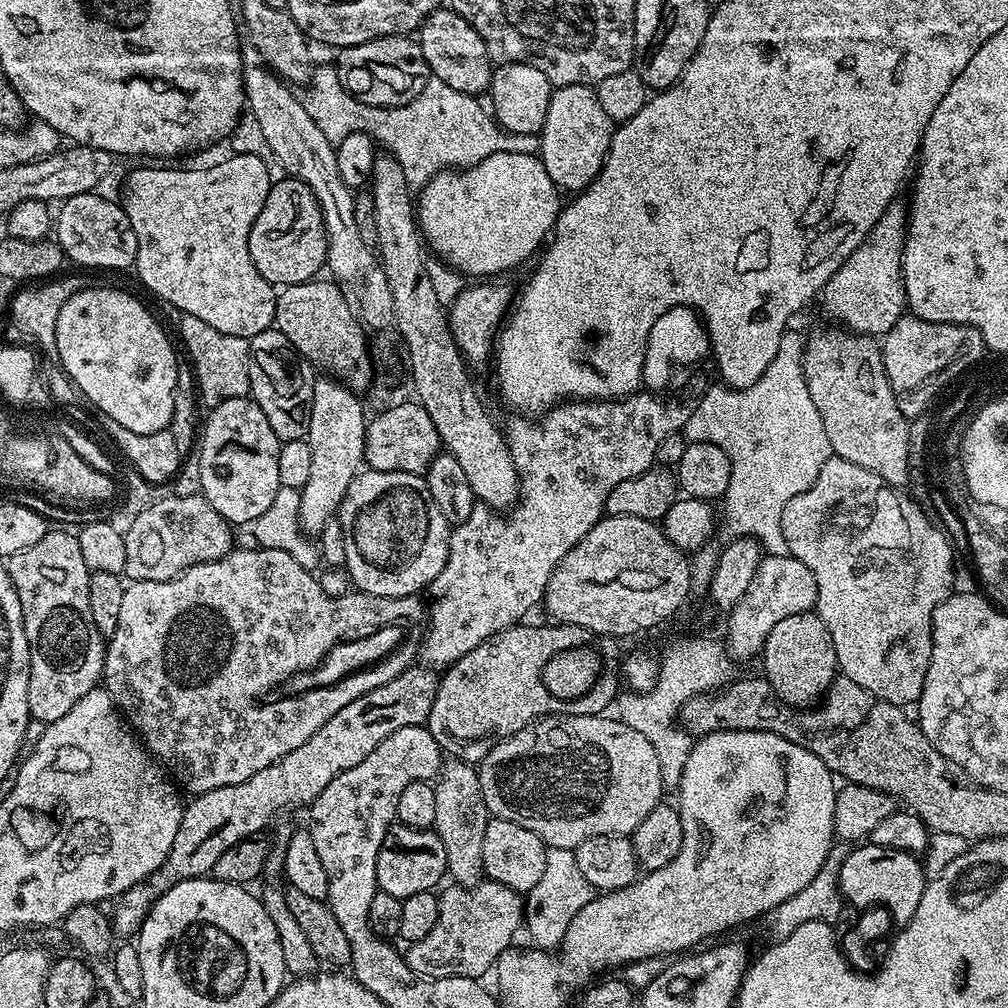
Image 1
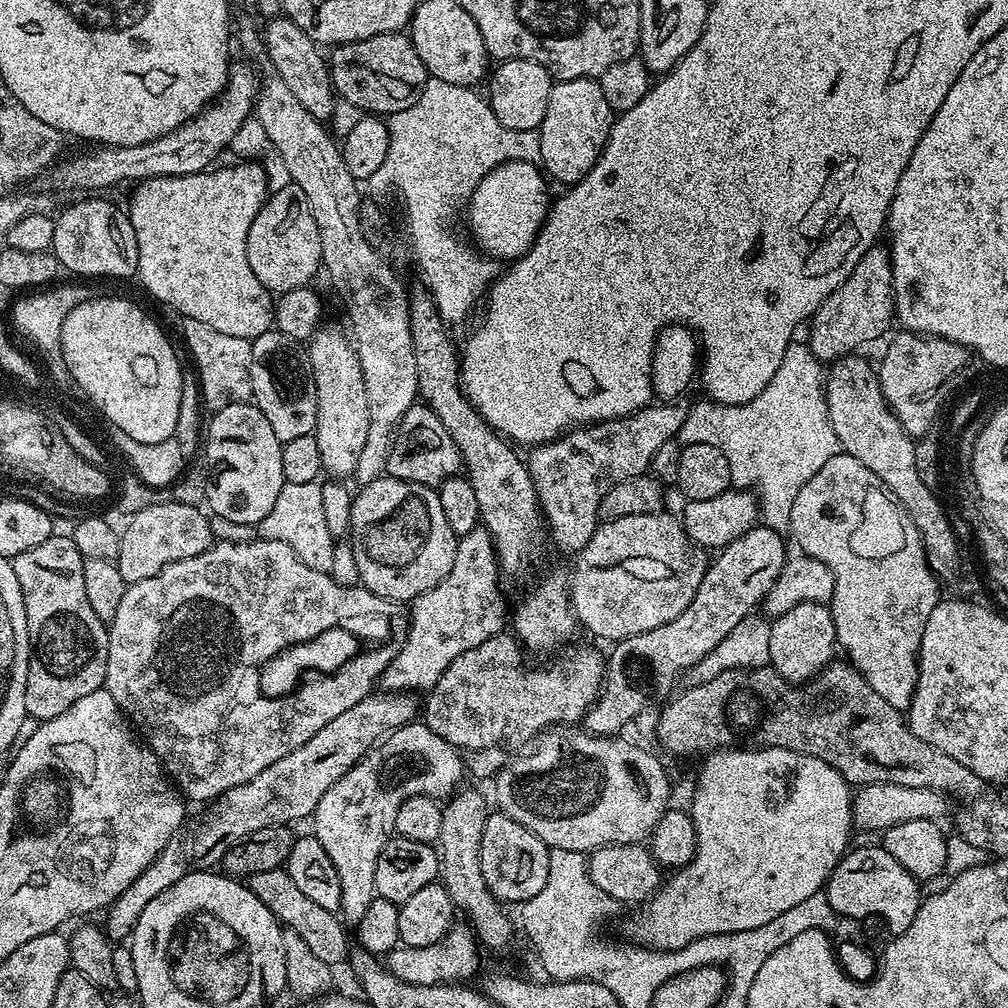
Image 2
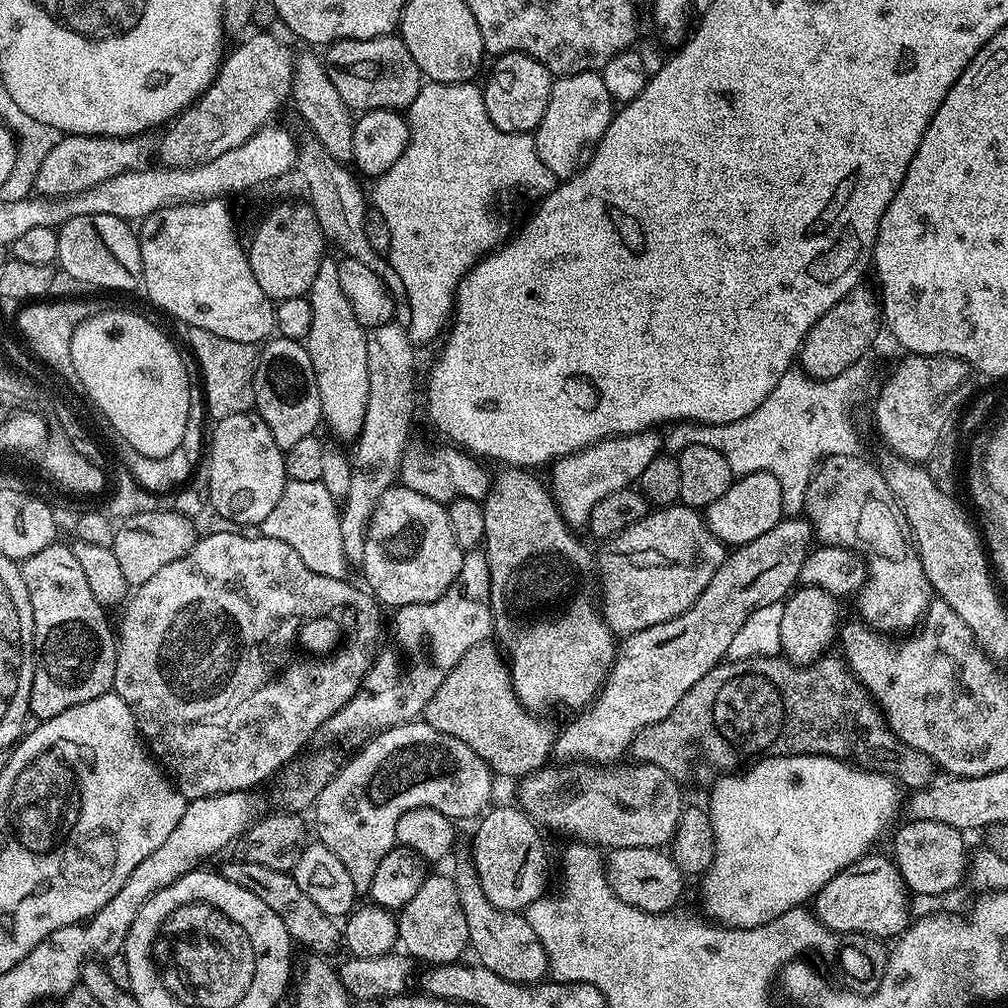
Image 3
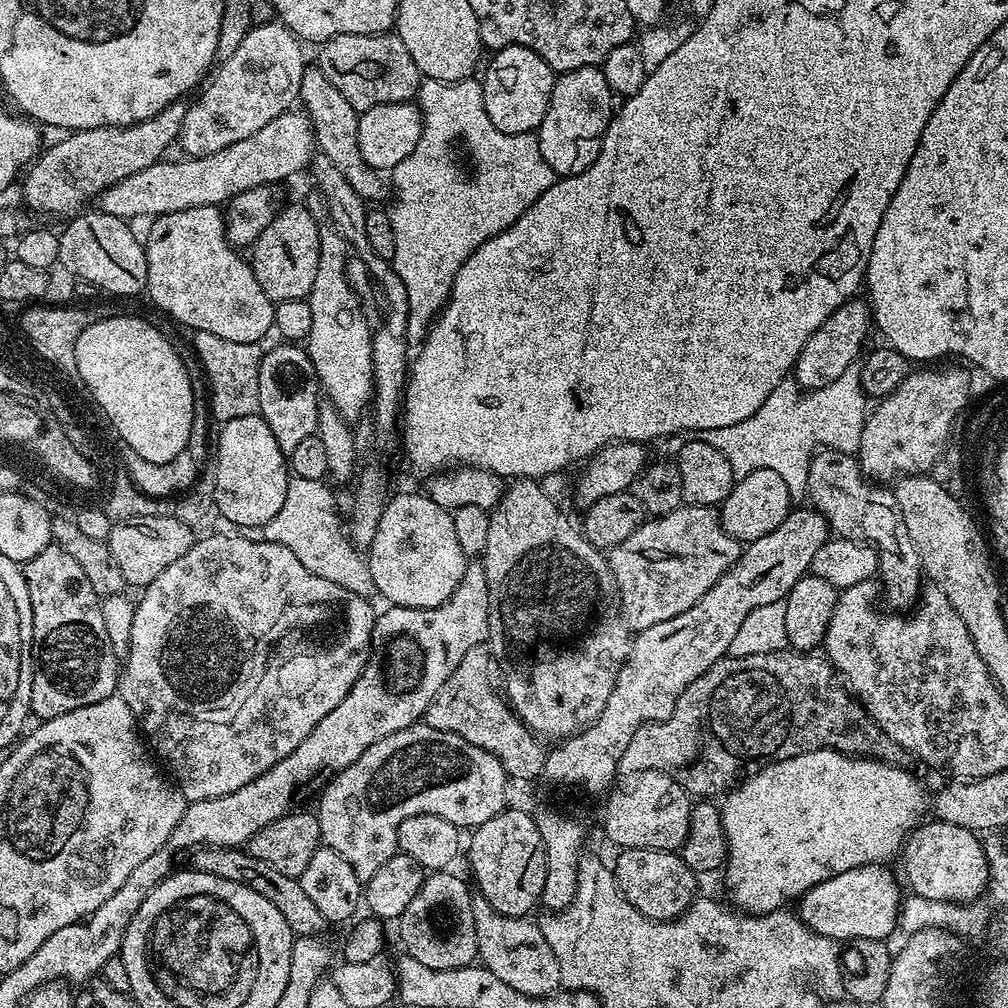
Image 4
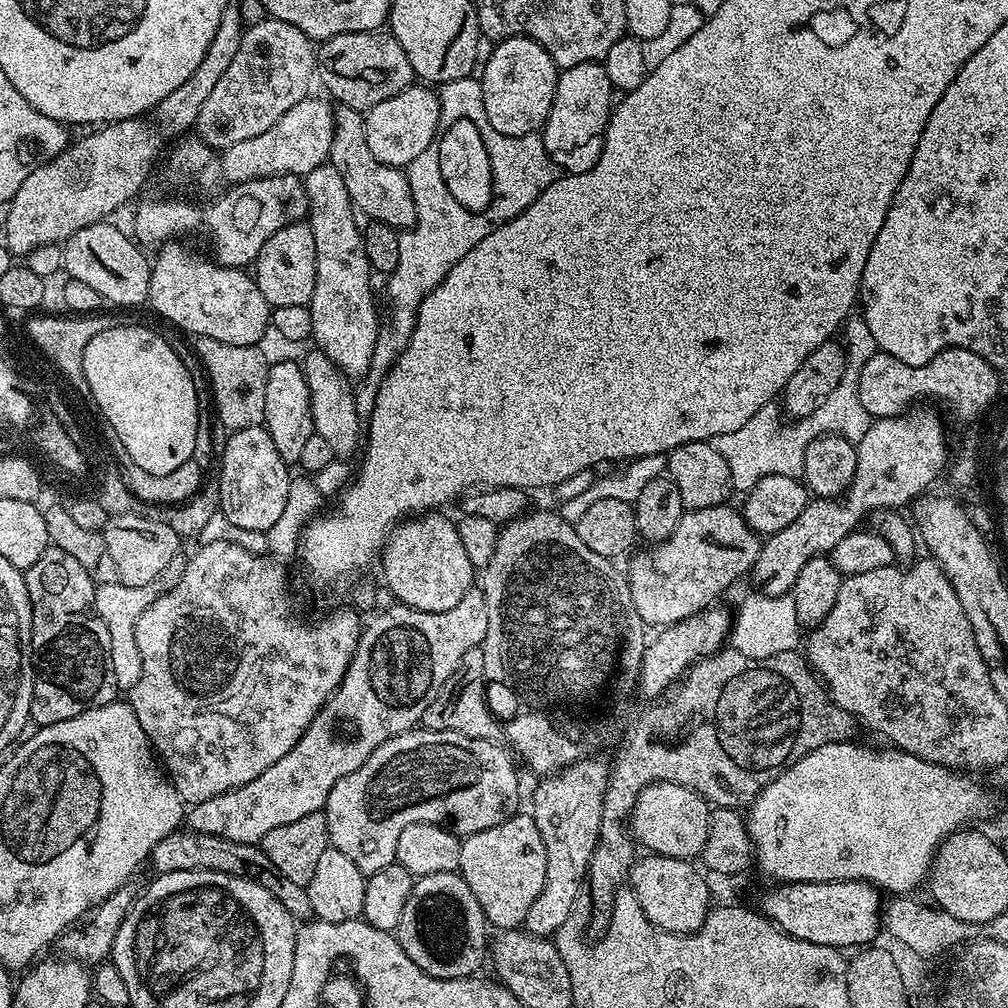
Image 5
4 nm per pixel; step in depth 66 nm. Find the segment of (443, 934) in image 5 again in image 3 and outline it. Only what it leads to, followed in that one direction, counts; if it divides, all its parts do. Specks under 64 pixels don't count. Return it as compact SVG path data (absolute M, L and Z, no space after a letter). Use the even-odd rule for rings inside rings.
M425 875L422 886L418 886L418 894L414 894L414 898L410 898L410 902L406 902L406 906L399 909L398 919L399 943L413 961L425 960L425 965L428 966L454 964L463 957L460 955L469 947L466 917L462 912L460 902L458 902L458 888L451 875Z

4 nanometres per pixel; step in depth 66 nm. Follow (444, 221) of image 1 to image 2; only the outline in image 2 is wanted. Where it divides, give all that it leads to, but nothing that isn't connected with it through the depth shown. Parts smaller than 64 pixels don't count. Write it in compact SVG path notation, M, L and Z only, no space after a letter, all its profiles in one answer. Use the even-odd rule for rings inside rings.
M508 160L490 170L490 174L478 182L466 205L466 220L468 216L468 228L472 231L475 247L497 261L511 262L525 256L548 218L550 195L547 183L545 173L536 164L525 160Z

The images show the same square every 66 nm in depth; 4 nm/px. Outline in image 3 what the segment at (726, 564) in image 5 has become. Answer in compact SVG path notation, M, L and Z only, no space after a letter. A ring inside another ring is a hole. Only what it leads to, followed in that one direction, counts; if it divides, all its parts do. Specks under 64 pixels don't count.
M679 502L649 511L646 518L623 528L607 544L608 553L598 560L598 604L602 609L604 623L616 634L641 632L681 616L699 598L702 590L706 590L710 578L714 578L726 555L725 545L709 531L703 515L697 509Z

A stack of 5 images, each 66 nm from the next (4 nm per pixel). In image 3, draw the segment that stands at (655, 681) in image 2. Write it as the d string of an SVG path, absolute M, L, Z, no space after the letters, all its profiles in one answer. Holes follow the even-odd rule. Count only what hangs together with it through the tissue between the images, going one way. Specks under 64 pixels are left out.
M796 518L781 519L774 530L766 530L762 538L754 538L754 542L733 547L725 555L722 566L718 566L714 578L710 578L706 590L702 590L699 598L681 616L625 635L619 641L608 677L590 707L581 711L577 715L581 716L570 721L555 737L555 755L560 755L560 758L579 758L584 762L616 762L623 757L620 756L623 752L631 749L637 734L643 733L651 724L662 722L662 718L666 718L666 714L670 714L670 710L682 702L690 686L694 686L694 682L698 682L727 657L730 642L734 642L734 634L742 630L742 622L746 622L746 618L750 618L750 614L762 606L781 603L797 587L814 533L805 519L792 519Z

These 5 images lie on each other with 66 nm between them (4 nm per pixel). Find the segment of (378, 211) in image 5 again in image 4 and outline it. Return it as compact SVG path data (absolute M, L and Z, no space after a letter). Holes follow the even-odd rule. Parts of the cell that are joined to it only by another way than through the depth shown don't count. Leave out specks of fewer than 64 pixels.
M318 66L305 67L302 74L302 86L298 97L303 111L308 113L312 120L312 128L316 131L316 148L324 155L327 163L333 164L342 174L342 177L353 187L365 202L376 200L384 192L385 177L370 165L364 163L362 154L358 150L358 122L360 117L354 106L338 94L338 89Z

